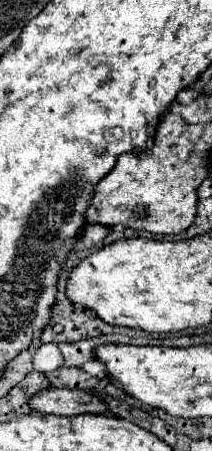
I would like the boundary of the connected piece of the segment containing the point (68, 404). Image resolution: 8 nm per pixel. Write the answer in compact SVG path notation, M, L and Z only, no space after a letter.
M49 387L37 393L29 401L33 413L51 413L51 415L81 415L81 413L109 413L109 407L87 391L77 389L55 389Z

